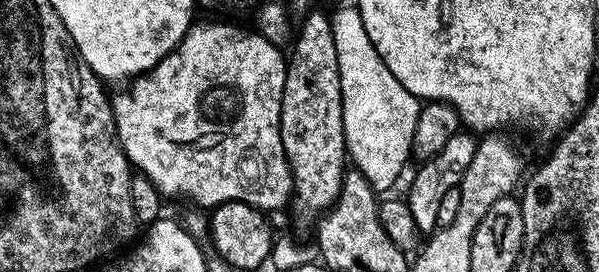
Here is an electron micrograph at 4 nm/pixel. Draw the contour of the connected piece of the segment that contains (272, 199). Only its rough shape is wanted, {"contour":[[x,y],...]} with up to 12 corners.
{"contour":[[190,24],[112,97],[162,197],[272,214],[293,194],[287,60]]}

